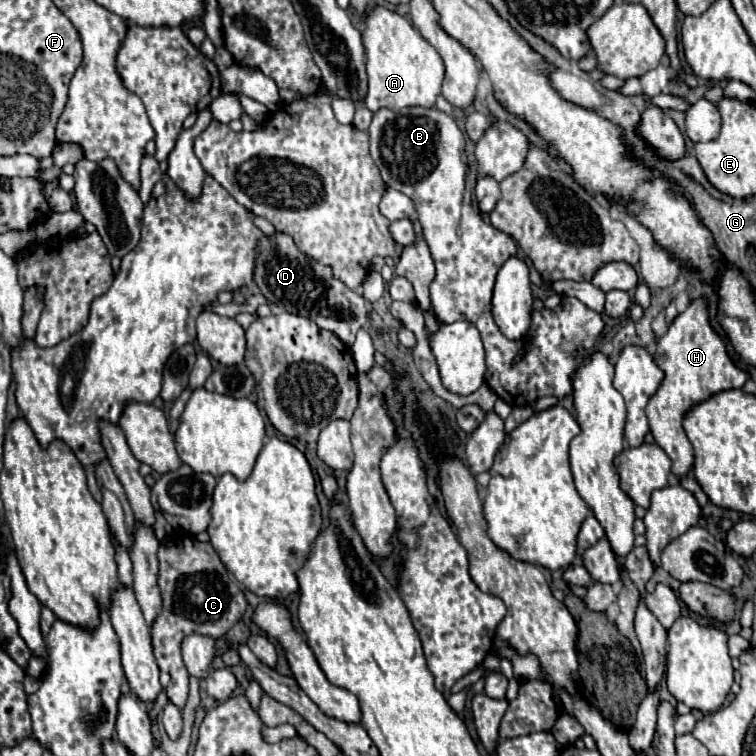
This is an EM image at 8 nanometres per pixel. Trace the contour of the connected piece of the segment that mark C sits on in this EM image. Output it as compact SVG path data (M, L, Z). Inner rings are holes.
M176 530L160 544L158 560L160 560L158 586L162 592L164 610L156 620L156 626L152 626L152 646L160 670L166 670L172 676L166 688L168 698L174 706L182 710L188 700L188 672L180 654L182 638L192 632L208 634L214 638L224 636L228 628L232 628L240 620L248 604L244 592L226 572L224 564L220 562L210 542L206 544L198 542L196 536Z

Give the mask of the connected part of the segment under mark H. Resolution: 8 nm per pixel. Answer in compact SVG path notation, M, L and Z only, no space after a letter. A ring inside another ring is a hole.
M704 296L692 300L692 304L670 324L666 336L656 342L654 362L664 372L664 380L646 406L650 432L656 444L670 456L672 472L676 476L684 476L692 470L694 462L690 440L682 428L684 412L720 390L742 388L748 380L748 372L732 362L724 338L720 338L712 328L708 320L708 302Z

